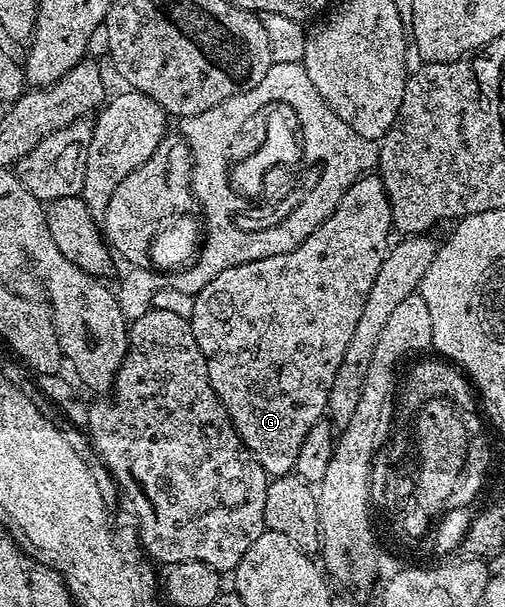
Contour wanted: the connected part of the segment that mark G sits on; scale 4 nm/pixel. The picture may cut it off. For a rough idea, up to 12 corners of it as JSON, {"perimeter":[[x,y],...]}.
{"perimeter":[[382,181],[220,270],[190,337],[267,477],[293,469],[382,265]]}

